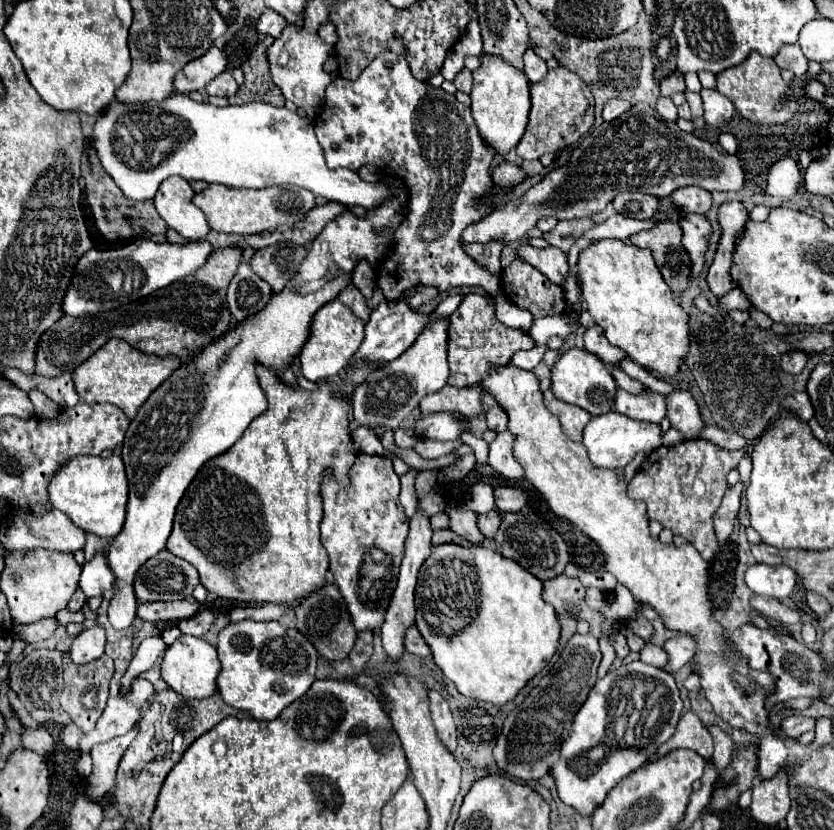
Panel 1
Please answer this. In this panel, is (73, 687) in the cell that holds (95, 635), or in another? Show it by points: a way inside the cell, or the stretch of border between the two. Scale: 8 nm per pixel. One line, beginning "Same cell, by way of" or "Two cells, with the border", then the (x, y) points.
Two cells, with the border (69, 651), (69, 657), (72, 657), (74, 664), (77, 665), (84, 665), (88, 662), (98, 660), (98, 658), (101, 658), (105, 653)

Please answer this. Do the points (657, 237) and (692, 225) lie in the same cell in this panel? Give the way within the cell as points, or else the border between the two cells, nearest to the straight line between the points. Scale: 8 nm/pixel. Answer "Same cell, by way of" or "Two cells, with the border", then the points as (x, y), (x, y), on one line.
Two cells, with the border (679, 222), (683, 230), (682, 244), (684, 245), (684, 248), (688, 251), (688, 254), (691, 256), (691, 279)

